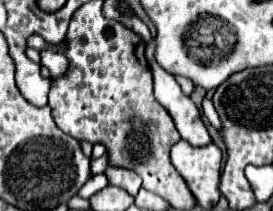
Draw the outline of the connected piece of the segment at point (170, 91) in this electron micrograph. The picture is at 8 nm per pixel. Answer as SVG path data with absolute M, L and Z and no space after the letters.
M153 39L147 43L145 56L152 71L154 95L172 115L182 139L192 145L212 143L212 137L202 121L200 109L192 103L192 99L188 95L182 93L174 75L162 69L160 65L156 65Z

